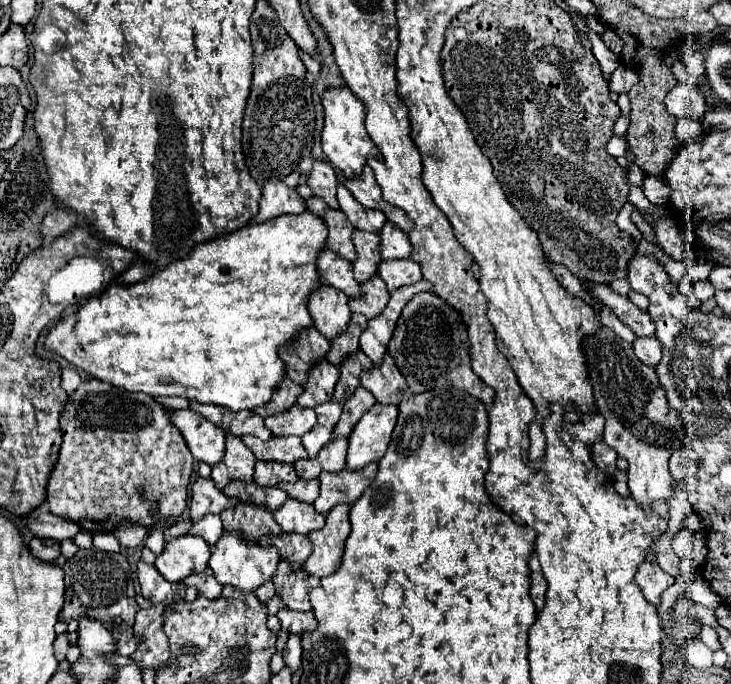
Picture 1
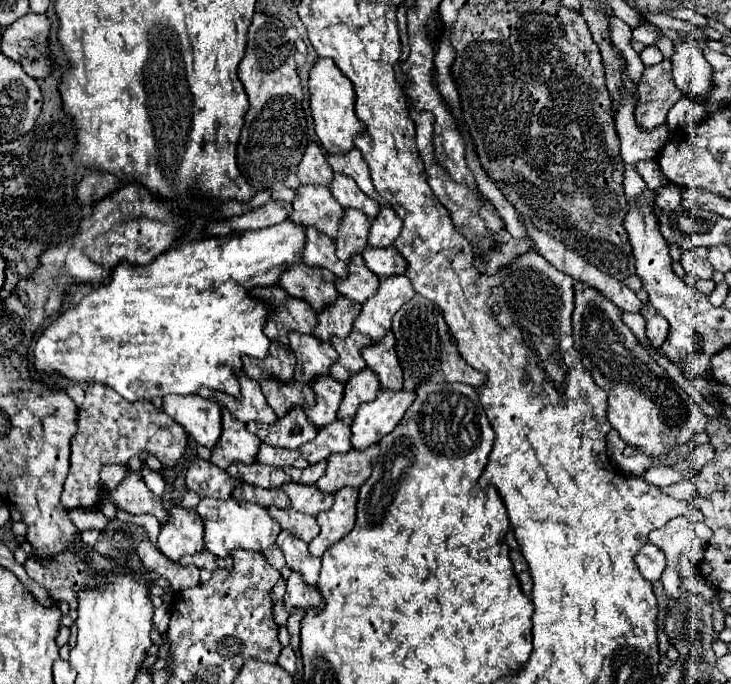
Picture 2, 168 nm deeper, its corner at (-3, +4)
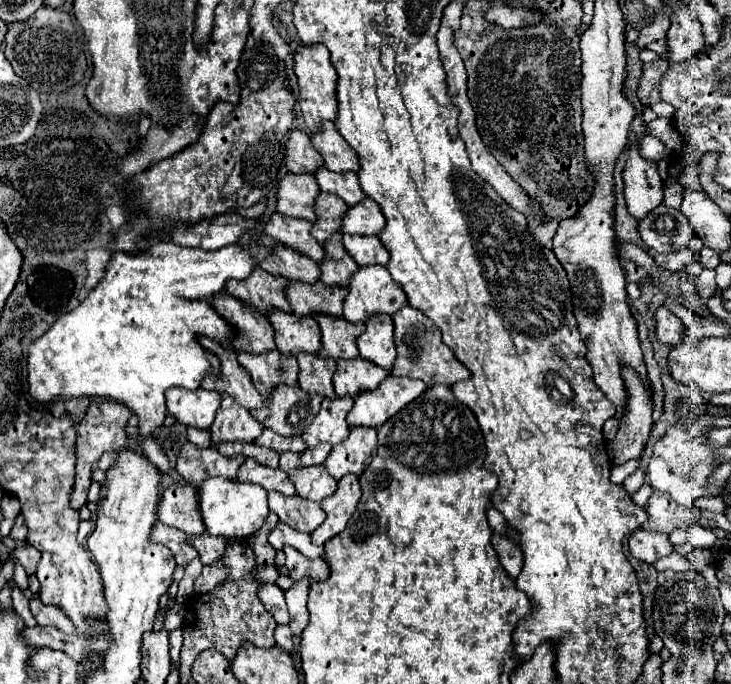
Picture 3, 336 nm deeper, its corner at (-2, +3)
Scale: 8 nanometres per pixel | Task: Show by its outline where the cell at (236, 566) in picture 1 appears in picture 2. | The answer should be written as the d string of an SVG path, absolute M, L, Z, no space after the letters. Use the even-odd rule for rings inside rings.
M201 498L197 504L197 514L205 524L205 548L219 558L229 556L235 548L265 550L275 544L275 538L281 532L281 526L273 520L273 516L269 516L267 508L255 502L241 502L235 498Z

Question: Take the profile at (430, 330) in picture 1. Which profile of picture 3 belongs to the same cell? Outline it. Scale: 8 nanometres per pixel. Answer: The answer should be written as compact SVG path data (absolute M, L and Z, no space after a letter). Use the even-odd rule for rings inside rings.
M406 305L392 315L392 321L394 321L394 341L396 341L396 353L398 353L392 367L392 375L420 379L428 387L438 383L454 385L458 381L466 381L468 377L472 377L468 369L464 369L460 361L456 361L454 353L442 343L440 329L434 327L434 321L428 319L424 313L420 313L420 309L412 309L410 305Z

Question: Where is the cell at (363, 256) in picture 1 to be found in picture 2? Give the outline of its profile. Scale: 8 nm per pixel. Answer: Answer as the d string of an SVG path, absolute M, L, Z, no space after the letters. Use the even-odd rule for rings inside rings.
M345 208L335 240L337 258L349 262L349 256L353 256L353 252L363 252L363 248L367 246L367 234L369 218L361 210Z

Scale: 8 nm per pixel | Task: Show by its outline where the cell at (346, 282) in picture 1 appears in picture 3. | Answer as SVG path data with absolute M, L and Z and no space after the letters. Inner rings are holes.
M274 213L264 225L264 233L274 237L284 247L308 255L312 261L324 261L324 247L310 233L312 223L306 219L292 219L280 213Z

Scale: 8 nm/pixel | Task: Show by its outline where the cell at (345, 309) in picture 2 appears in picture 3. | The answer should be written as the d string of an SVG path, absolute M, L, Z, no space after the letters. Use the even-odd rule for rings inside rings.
M292 281L288 283L286 289L286 297L294 309L294 315L306 315L306 317L312 317L316 313L342 317L346 293L348 291L344 287L330 287L320 281L316 285Z

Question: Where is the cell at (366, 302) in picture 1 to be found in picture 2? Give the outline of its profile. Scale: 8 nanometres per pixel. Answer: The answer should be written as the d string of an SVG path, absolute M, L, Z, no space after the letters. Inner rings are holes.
M353 254L349 262L349 276L335 278L337 292L357 302L365 302L377 290L377 284L379 276L375 276L373 272L369 272L369 268L365 268L365 262L359 254Z

